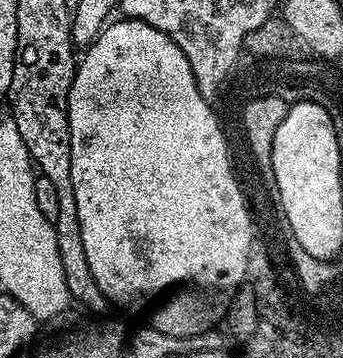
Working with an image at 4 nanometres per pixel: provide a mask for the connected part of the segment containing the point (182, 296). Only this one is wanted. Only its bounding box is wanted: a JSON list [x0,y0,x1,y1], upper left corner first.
[68,17,254,335]

